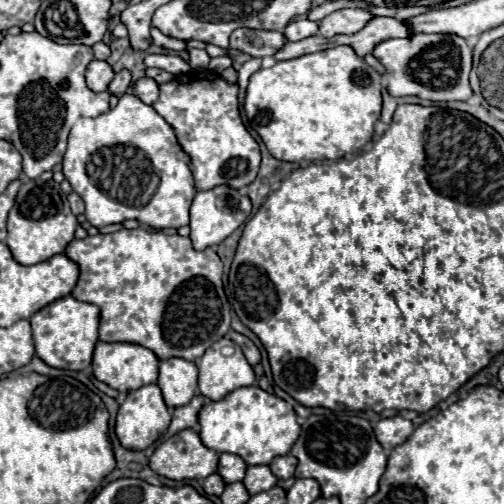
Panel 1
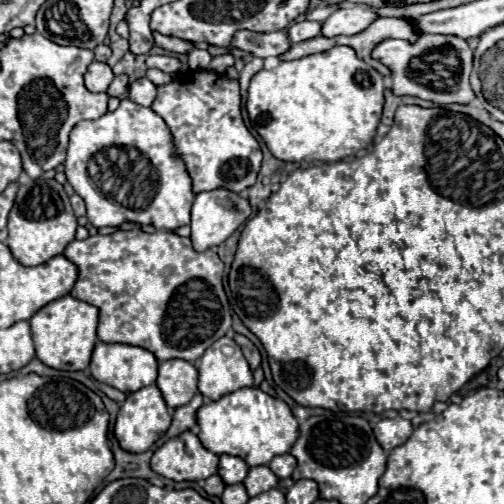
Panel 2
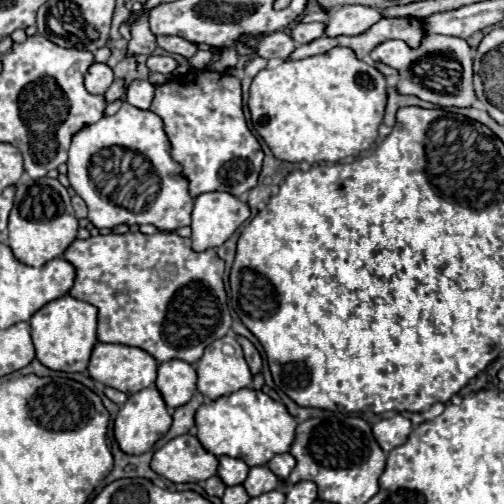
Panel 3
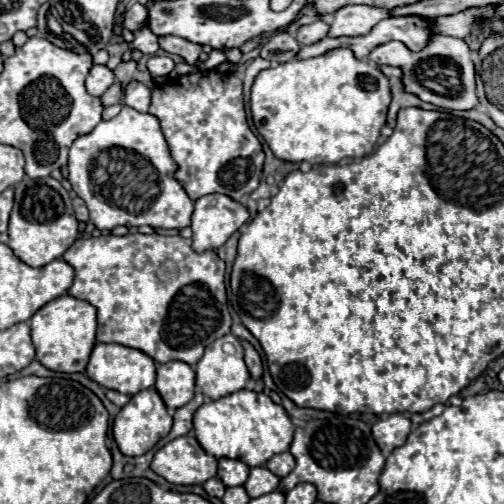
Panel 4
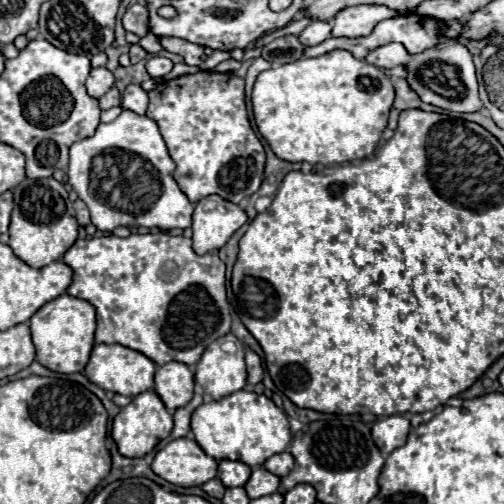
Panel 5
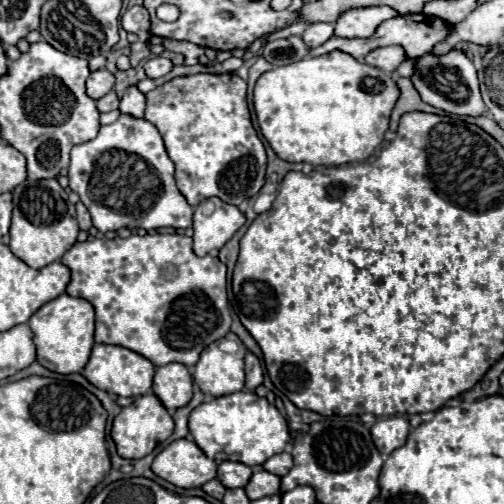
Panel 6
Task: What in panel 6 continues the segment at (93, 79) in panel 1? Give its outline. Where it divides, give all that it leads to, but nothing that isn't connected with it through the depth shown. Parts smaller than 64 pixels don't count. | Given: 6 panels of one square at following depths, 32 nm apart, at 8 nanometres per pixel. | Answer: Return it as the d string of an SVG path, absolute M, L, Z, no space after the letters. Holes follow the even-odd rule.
M100 68L100 70L90 72L90 76L86 80L86 92L88 92L90 98L100 100L112 88L114 88L114 76L106 68Z

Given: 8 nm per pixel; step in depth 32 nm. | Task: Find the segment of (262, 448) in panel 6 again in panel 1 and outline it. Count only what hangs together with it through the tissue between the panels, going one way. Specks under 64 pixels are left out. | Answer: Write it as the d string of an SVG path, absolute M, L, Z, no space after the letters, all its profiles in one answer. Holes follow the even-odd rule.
M244 386L230 392L224 400L208 402L200 410L198 420L200 438L208 448L216 450L218 454L238 454L250 466L270 464L276 456L288 454L300 436L300 424L294 408L286 400L268 394L258 386Z

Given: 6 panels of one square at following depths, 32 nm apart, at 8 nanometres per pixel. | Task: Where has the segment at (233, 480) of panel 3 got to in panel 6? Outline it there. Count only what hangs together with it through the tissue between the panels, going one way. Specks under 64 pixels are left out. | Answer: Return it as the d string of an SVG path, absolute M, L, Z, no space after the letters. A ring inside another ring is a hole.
M222 462L218 466L218 480L226 486L226 488L242 488L248 484L252 476L252 468L242 464L242 462Z

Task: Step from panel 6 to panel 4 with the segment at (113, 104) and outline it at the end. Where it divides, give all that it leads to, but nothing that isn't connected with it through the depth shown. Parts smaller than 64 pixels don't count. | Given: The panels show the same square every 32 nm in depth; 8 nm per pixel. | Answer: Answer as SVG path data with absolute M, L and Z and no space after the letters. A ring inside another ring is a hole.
M114 82L114 84L104 92L102 102L104 102L104 106L110 106L110 104L116 104L116 102L122 102L122 98L124 98L124 90L122 90L120 82Z

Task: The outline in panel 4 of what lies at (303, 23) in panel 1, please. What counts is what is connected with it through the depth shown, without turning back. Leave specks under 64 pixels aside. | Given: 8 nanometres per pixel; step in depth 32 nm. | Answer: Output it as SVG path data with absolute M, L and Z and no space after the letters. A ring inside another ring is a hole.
M318 20L318 22L312 22L312 24L308 24L308 26L300 26L294 36L296 36L296 42L298 42L300 46L304 46L304 44L314 44L314 42L318 42L318 40L322 40L322 38L328 36L328 28L330 28L328 22Z

